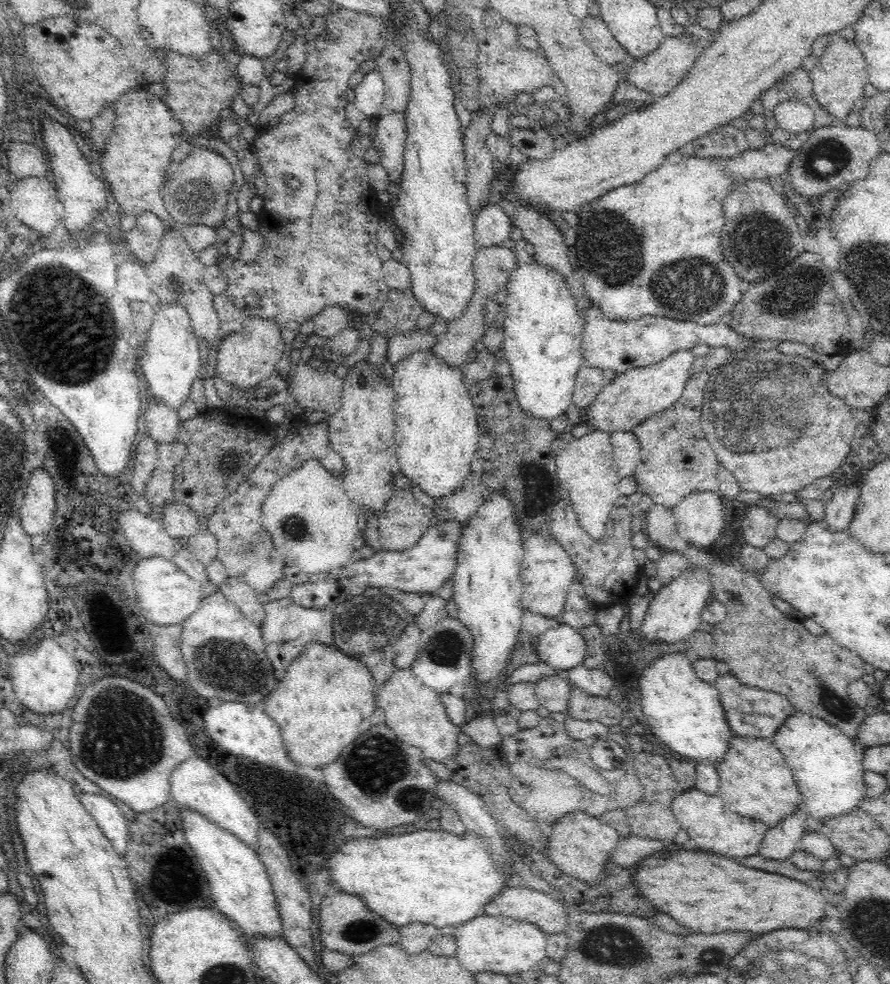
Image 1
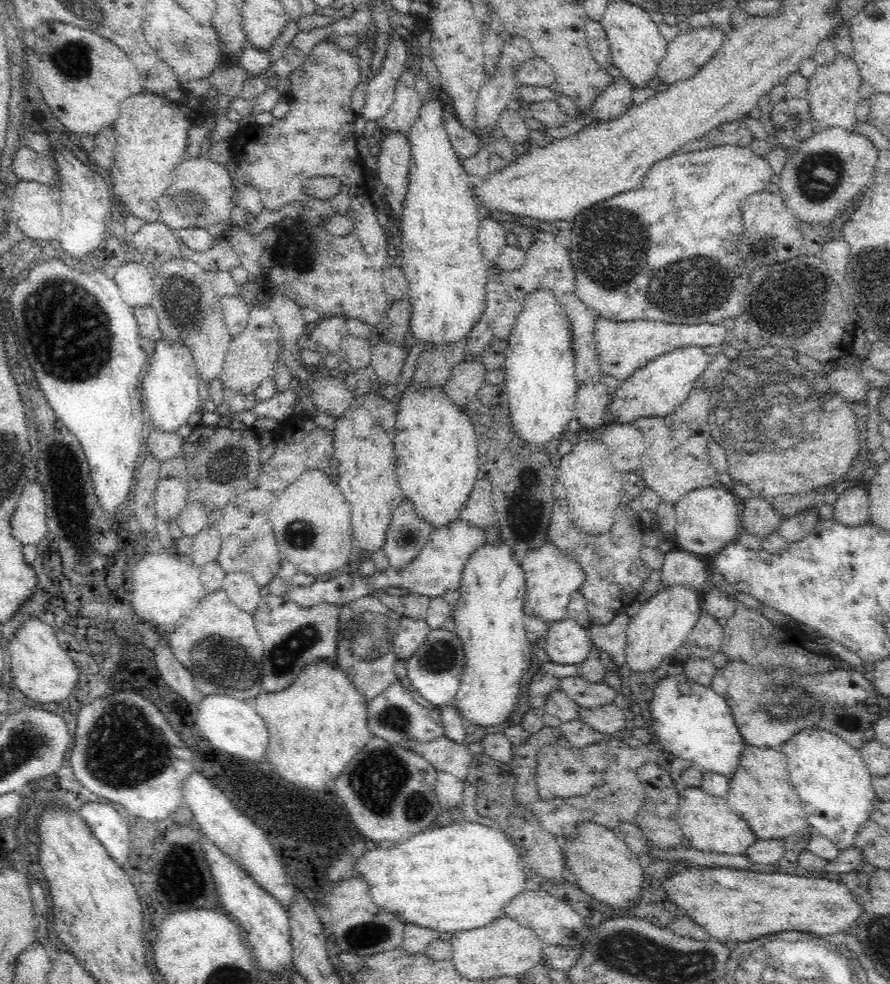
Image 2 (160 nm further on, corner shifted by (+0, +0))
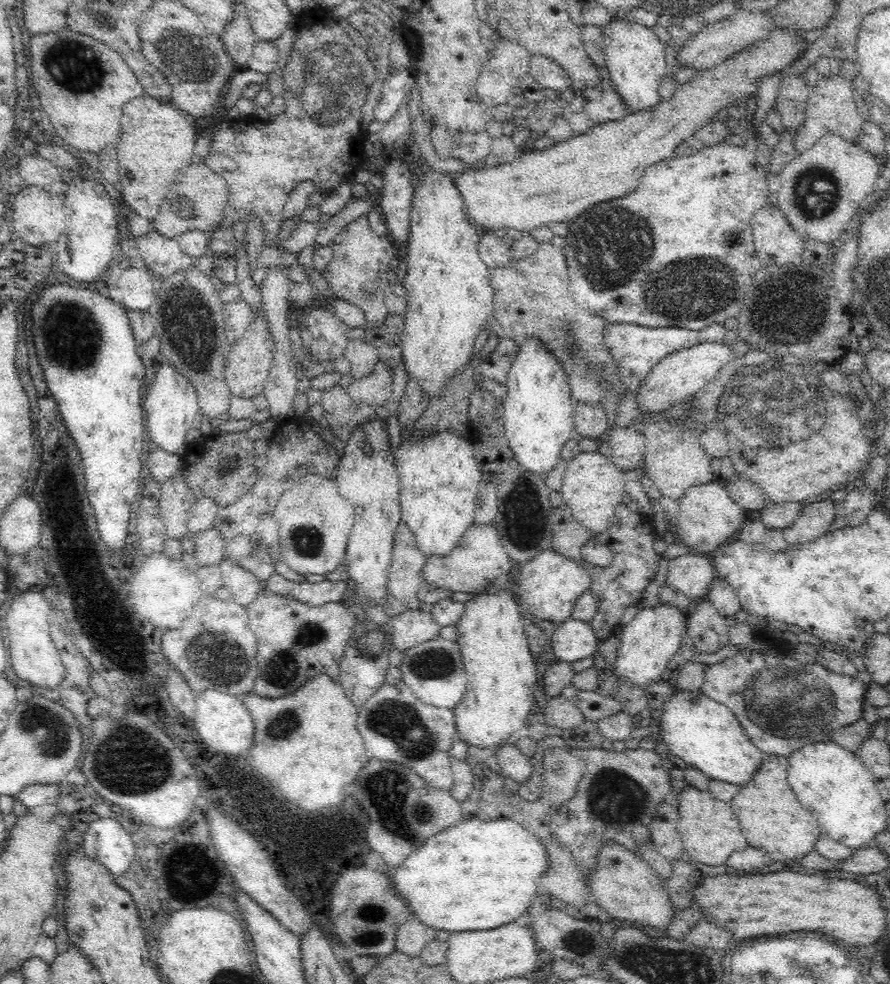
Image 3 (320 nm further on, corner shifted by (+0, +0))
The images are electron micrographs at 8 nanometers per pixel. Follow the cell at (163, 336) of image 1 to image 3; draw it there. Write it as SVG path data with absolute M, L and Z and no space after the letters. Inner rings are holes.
M168 362L159 365L156 378L148 386L145 400L142 404L145 413L145 430L150 434L154 448L166 450L173 456L183 459L188 448L184 437L192 429L192 424L199 414L198 396L194 386L178 373Z

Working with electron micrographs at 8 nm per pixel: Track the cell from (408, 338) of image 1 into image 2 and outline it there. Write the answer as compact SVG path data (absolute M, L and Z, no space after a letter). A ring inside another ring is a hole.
M396 343L375 344L371 348L371 366L376 374L376 382L395 386L401 380L402 366L408 351Z

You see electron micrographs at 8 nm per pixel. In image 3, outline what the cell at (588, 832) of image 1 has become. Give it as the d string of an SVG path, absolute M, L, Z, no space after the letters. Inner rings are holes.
M608 843L599 852L598 863L594 872L588 873L590 878L590 896L594 902L600 905L611 917L620 922L631 922L632 925L642 926L645 932L666 930L674 922L674 913L670 895L664 889L664 880L634 851L622 847L618 843Z

